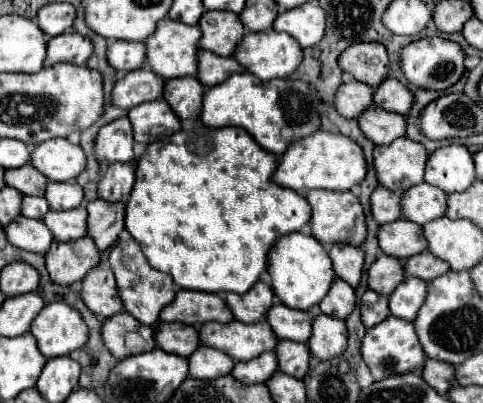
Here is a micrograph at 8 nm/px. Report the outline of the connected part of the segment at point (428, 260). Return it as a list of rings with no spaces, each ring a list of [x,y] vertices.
[[[423,251],[419,255],[413,255],[407,259],[405,263],[405,271],[407,275],[417,275],[419,279],[431,281],[435,277],[441,277],[443,273],[449,271],[449,263],[435,257],[431,251]]]

